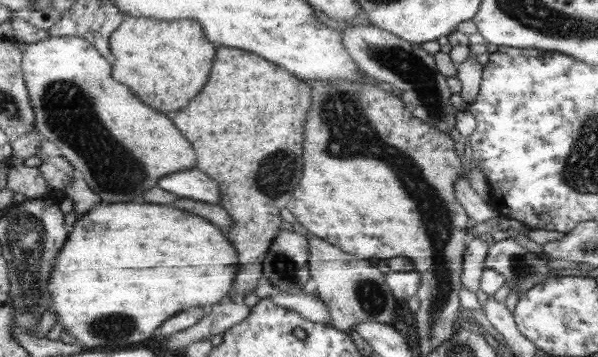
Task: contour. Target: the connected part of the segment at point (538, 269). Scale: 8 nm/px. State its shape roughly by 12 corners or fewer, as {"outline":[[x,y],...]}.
{"outline":[[512,237],[490,247],[486,269],[505,276],[519,296],[555,274],[545,251]]}

